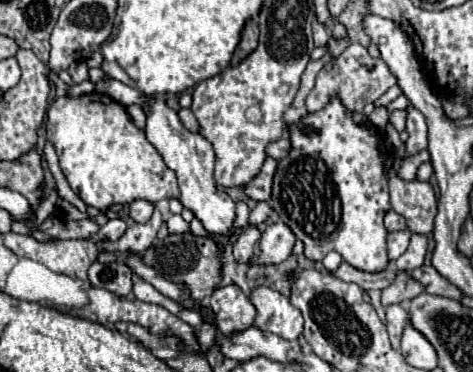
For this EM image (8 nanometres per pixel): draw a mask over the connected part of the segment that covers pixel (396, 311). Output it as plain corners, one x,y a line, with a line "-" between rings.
388,306
386,308
386,326
388,326
390,344
394,346
394,350
400,350
400,338
402,338
406,318
408,318
408,314
404,312
402,306

